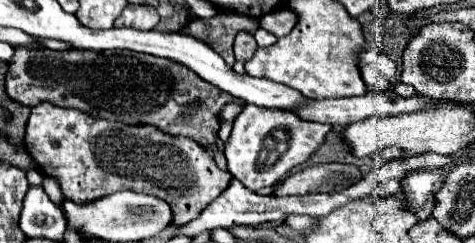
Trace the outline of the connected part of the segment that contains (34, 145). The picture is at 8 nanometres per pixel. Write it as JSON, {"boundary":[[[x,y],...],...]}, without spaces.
{"boundary":[[[40,103],[32,107],[32,113],[26,125],[24,147],[36,159],[40,173],[58,179],[64,197],[76,203],[86,203],[120,189],[134,189],[134,191],[156,195],[168,201],[172,205],[176,225],[188,223],[194,217],[198,217],[198,213],[202,213],[202,209],[210,205],[228,187],[228,181],[230,181],[230,173],[220,171],[214,163],[214,157],[210,157],[210,153],[192,139],[166,135],[152,125],[114,123],[112,127],[108,121],[90,119],[82,111],[58,107],[52,103]]]}

